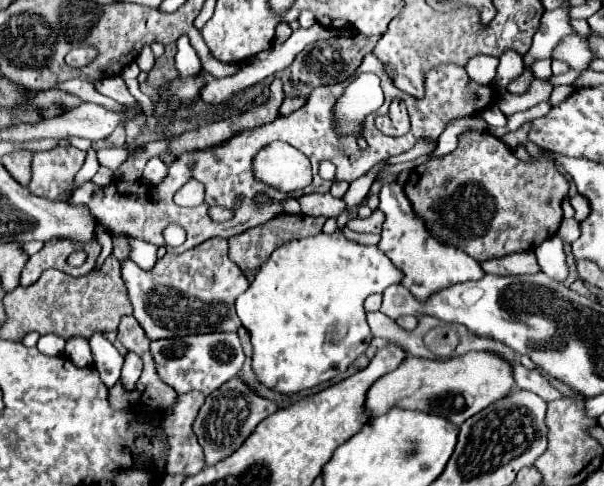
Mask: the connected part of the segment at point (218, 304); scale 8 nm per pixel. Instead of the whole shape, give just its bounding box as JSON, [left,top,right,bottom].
[121,239,249,341]

